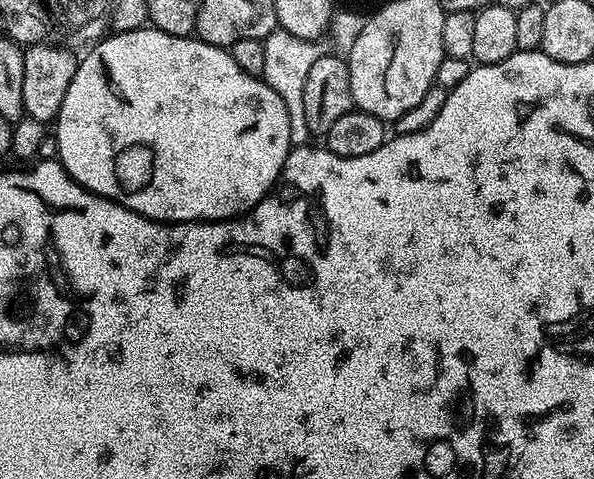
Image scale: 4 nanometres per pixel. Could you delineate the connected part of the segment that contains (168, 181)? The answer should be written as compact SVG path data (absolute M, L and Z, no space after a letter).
M145 26L138 30L105 35L83 55L76 65L74 82L70 82L66 98L62 98L62 110L54 121L54 135L60 163L84 188L151 220L165 224L190 224L243 217L245 212L252 211L253 206L276 187L286 158L294 147L290 138L290 114L286 114L286 102L278 98L275 90L261 77L246 74L235 62L231 51L207 44L199 38L175 36Z

